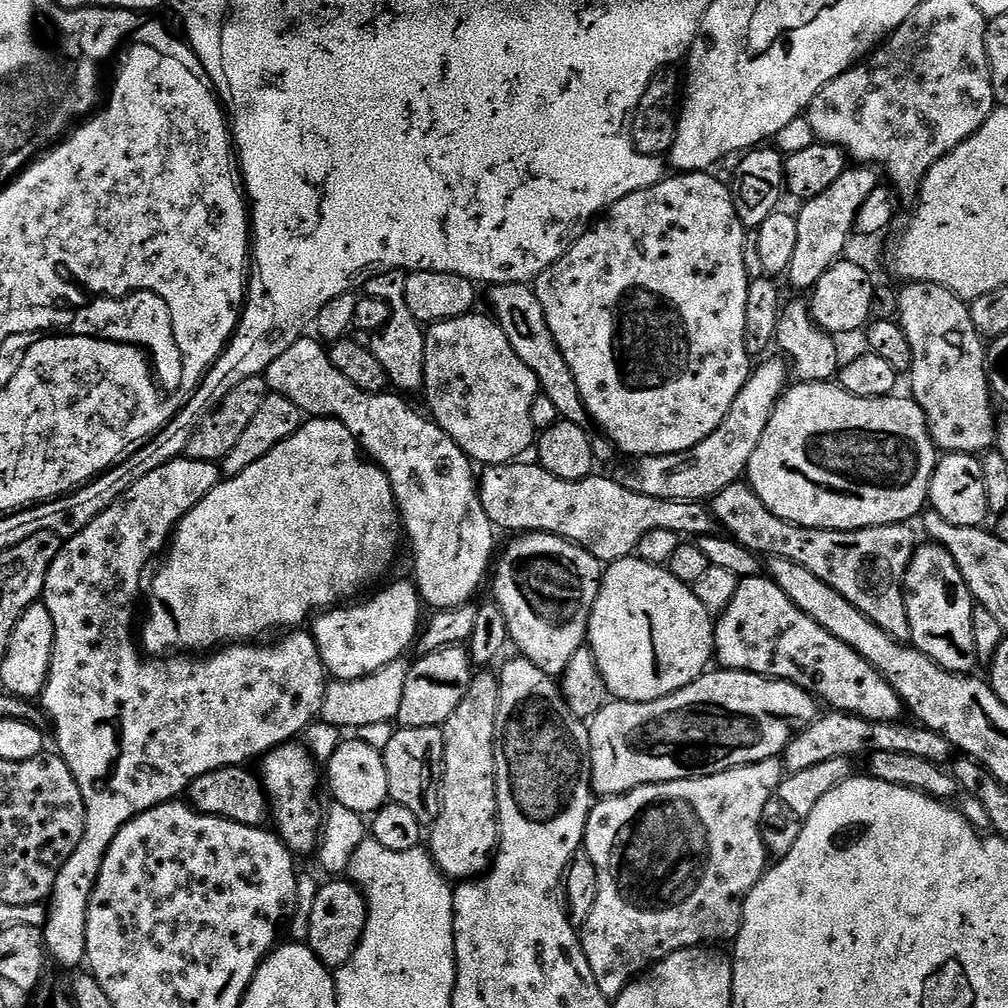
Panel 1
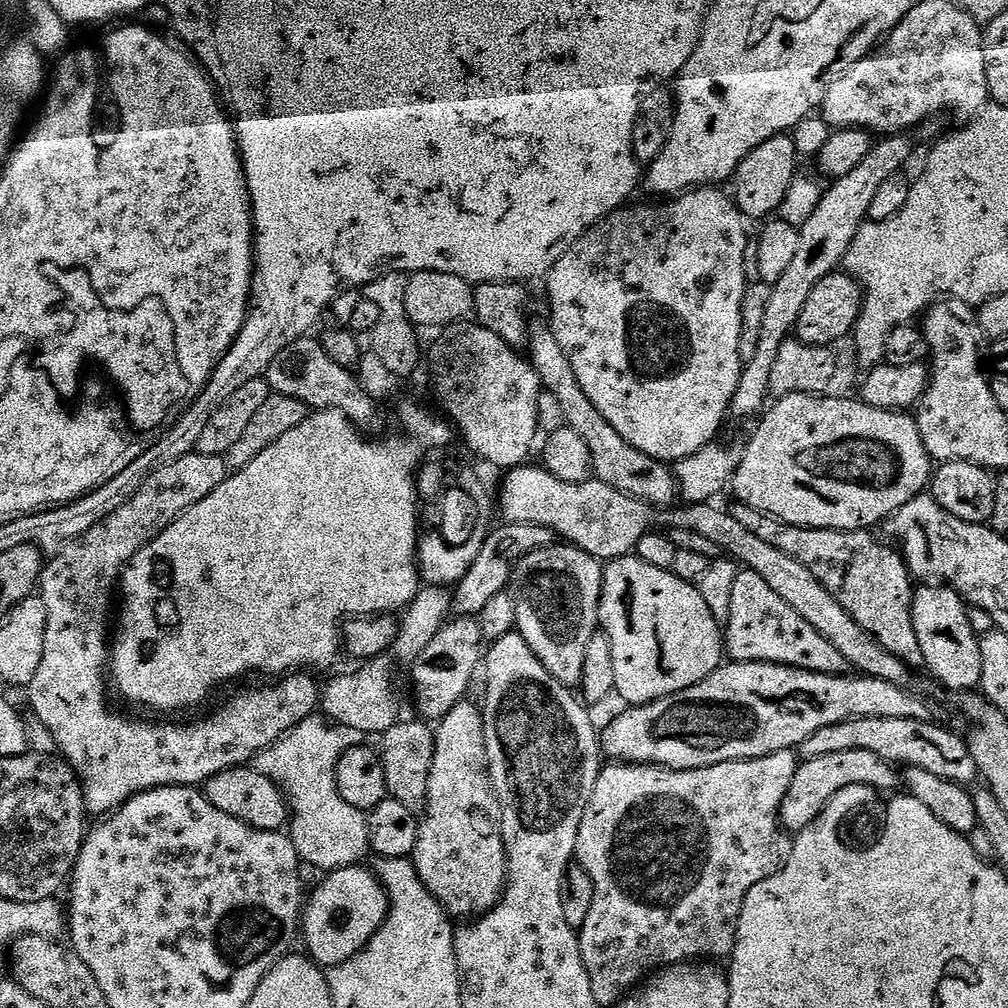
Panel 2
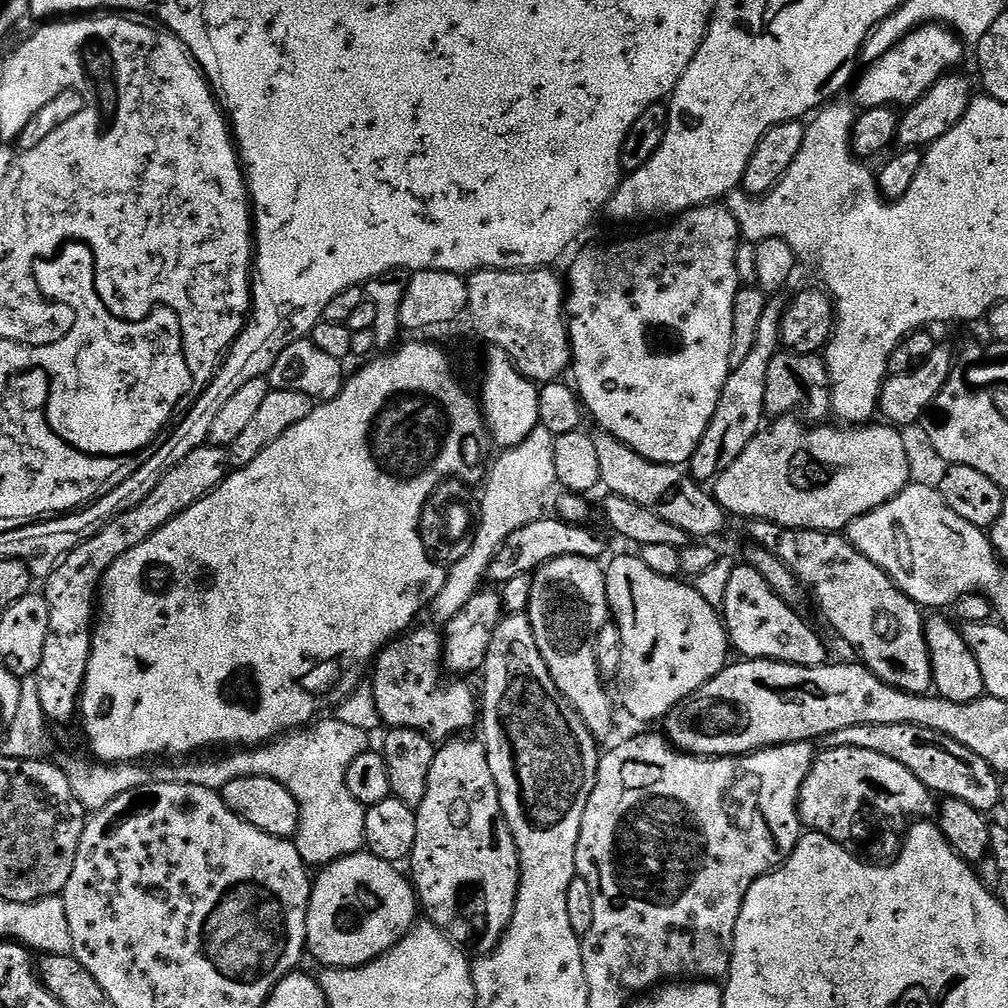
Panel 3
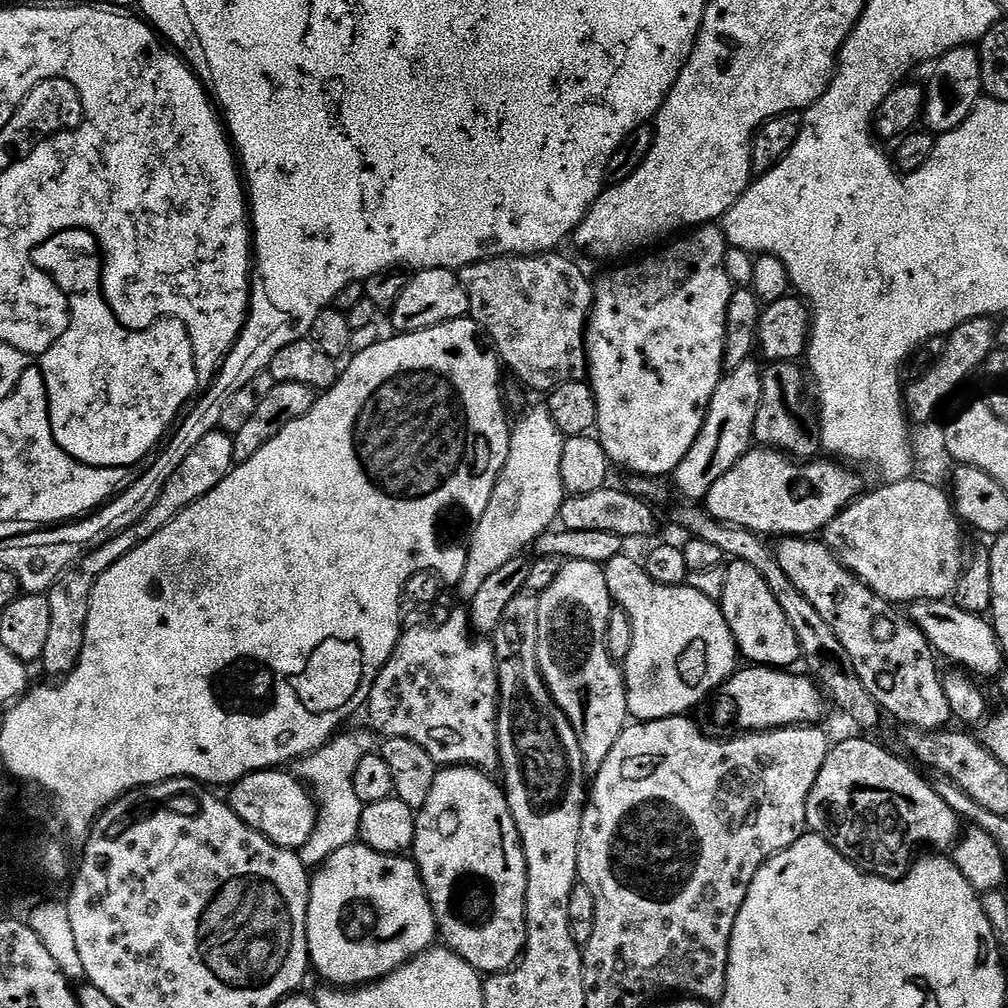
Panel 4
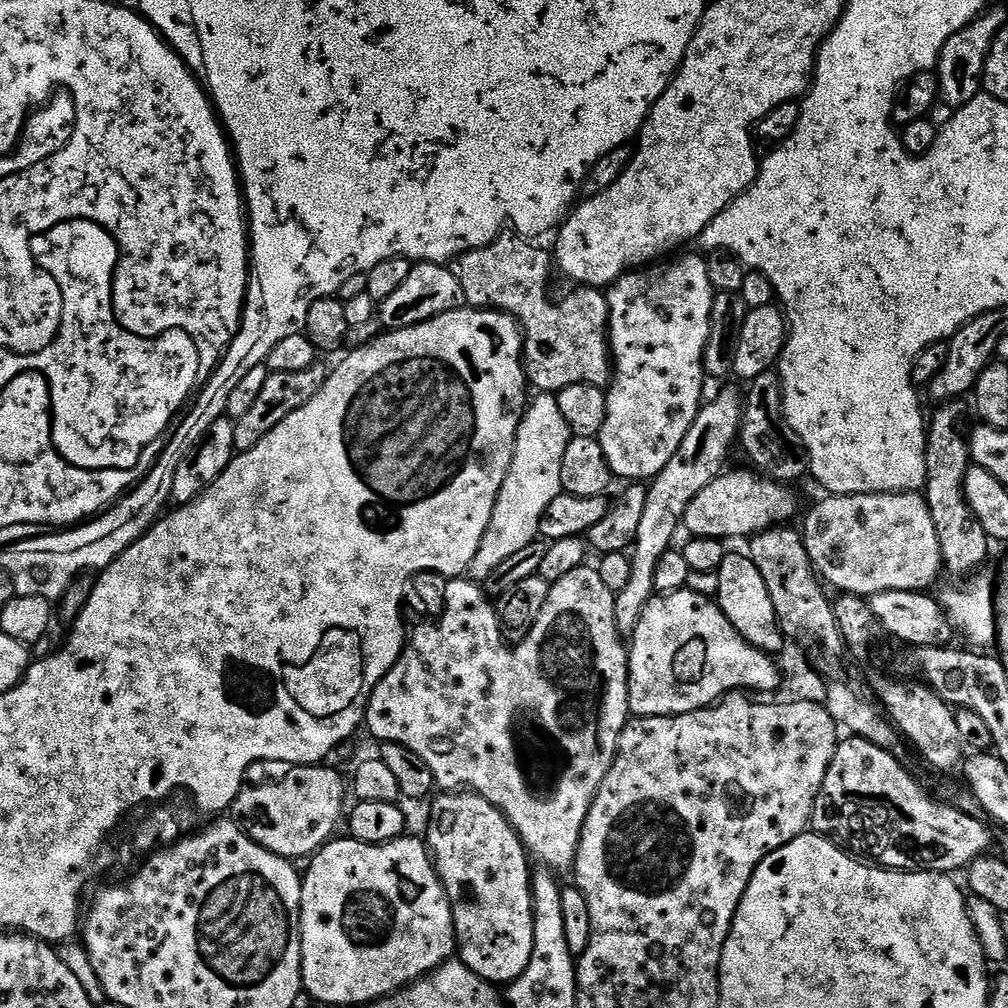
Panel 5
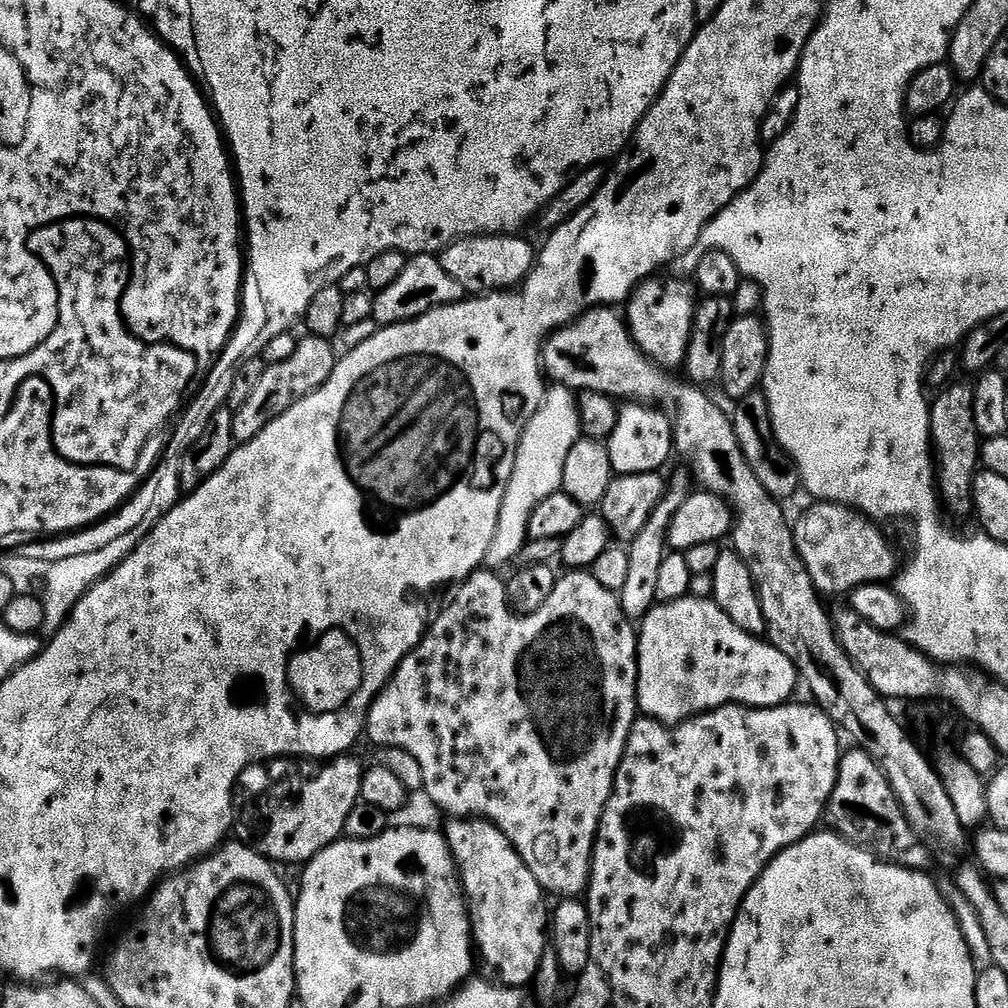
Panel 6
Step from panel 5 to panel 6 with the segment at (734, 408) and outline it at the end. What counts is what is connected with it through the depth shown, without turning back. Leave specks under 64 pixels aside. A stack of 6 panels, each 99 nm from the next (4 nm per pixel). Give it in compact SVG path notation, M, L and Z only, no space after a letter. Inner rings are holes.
M687 471L680 472L673 480L667 481L664 497L658 502L658 506L654 510L654 514L650 516L650 522L646 522L646 526L642 526L642 534L638 534L638 538L634 538L627 545L628 549L628 569L626 570L626 582L622 582L622 590L619 592L620 605L626 614L626 618L633 622L643 621L649 610L655 607L657 603L657 590L659 579L659 567L662 566L662 558L666 554L668 548L668 535L670 534L670 522L674 518L674 514L678 514L678 510L682 510L682 502L686 502L686 498L690 494L688 488L688 480L690 484L690 476Z

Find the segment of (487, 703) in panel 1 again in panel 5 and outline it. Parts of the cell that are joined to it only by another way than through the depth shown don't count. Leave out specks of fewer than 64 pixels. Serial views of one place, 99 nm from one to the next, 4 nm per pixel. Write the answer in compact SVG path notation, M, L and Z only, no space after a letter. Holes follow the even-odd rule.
M461 790L438 796L431 801L432 813L428 816L426 843L448 901L452 904L458 958L488 984L513 984L526 966L530 966L530 958L534 954L533 873L528 872L530 857L508 819L477 792Z

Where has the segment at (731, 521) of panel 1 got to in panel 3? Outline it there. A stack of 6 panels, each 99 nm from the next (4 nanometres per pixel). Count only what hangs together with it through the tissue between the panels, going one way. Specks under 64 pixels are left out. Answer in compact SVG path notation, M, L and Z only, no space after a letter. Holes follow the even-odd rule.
M748 520L746 526L752 535L751 543L764 548L770 554L774 554L774 558L782 561L800 579L800 583L810 593L811 599L812 596L816 599L825 622L850 647L860 651L859 663L869 668L882 682L903 692L922 696L933 691L932 663L924 633L925 613L920 605L915 604L881 568L874 566L874 562L870 562L866 554L857 550L847 535L805 528L783 528L782 525L769 520Z

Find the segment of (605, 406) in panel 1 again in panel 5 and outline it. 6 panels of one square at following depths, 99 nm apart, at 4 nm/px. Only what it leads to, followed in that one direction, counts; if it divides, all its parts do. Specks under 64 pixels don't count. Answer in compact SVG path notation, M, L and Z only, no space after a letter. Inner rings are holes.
M703 255L679 256L664 262L669 264L656 262L625 272L606 289L608 343L614 375L606 389L606 422L602 422L598 439L613 477L621 476L624 482L648 482L658 475L662 466L678 454L682 438L694 426L706 400L704 351L710 338L710 314L717 291L710 282L708 262Z

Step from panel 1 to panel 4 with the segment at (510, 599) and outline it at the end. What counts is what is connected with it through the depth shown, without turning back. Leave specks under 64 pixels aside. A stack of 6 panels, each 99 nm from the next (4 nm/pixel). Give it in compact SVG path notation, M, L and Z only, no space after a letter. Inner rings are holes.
M569 560L563 565L544 592L539 593L538 606L538 666L552 700L566 714L578 734L578 746L582 746L584 767L595 774L606 762L606 754L618 742L629 723L628 689L624 686L624 673L617 661L610 658L606 646L606 626L614 607L610 590L606 586L606 574L601 565L594 562Z

